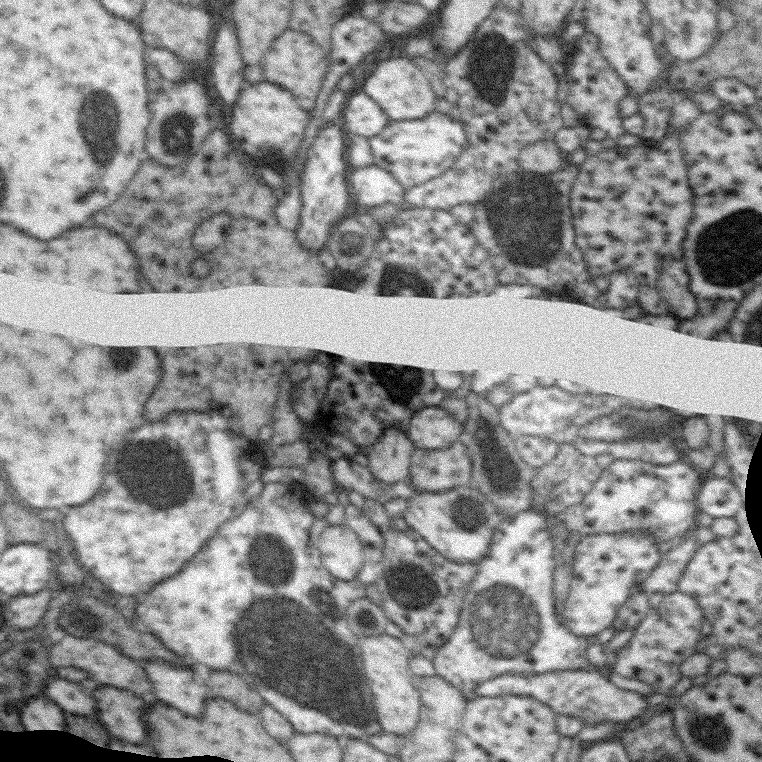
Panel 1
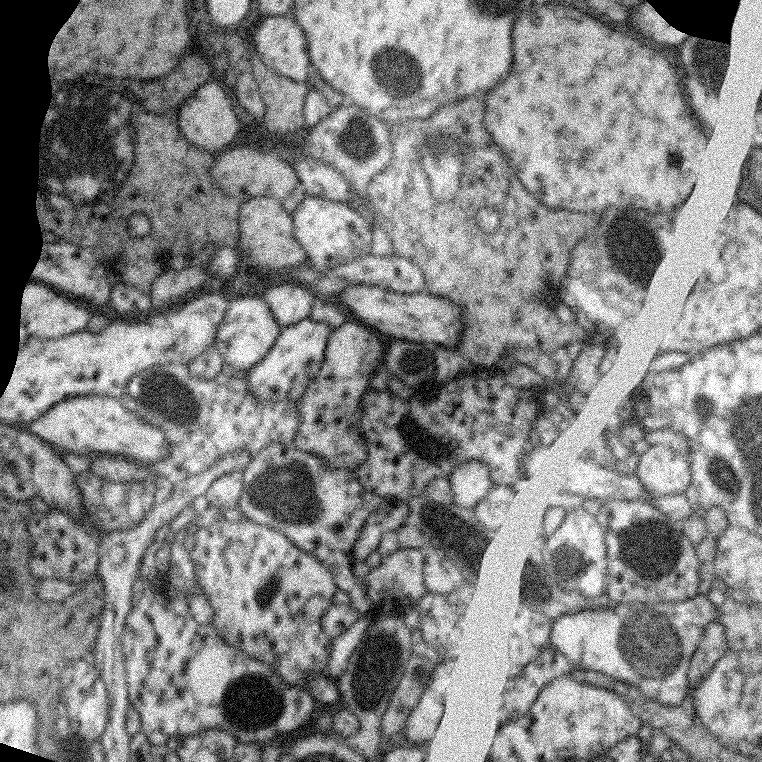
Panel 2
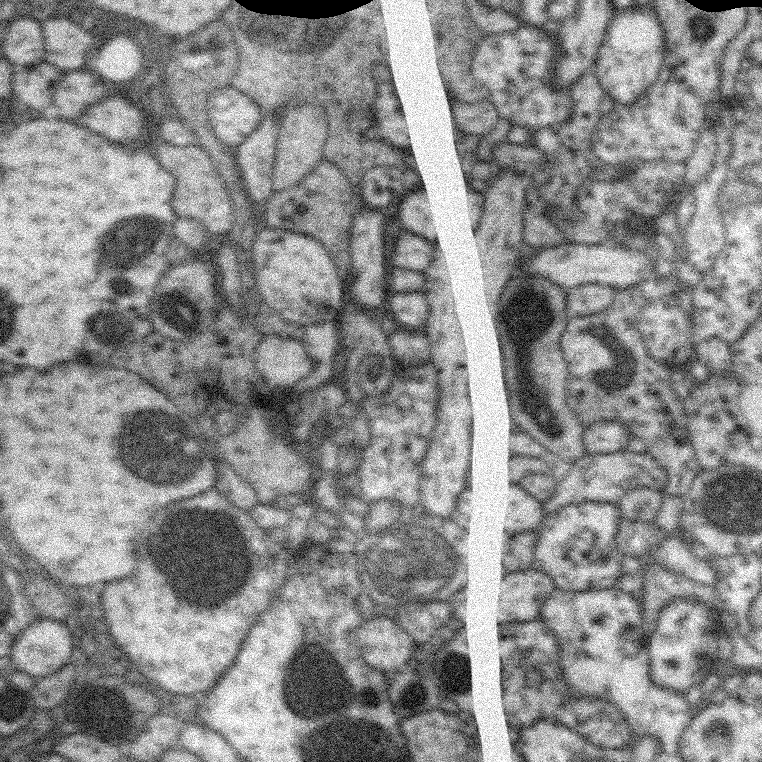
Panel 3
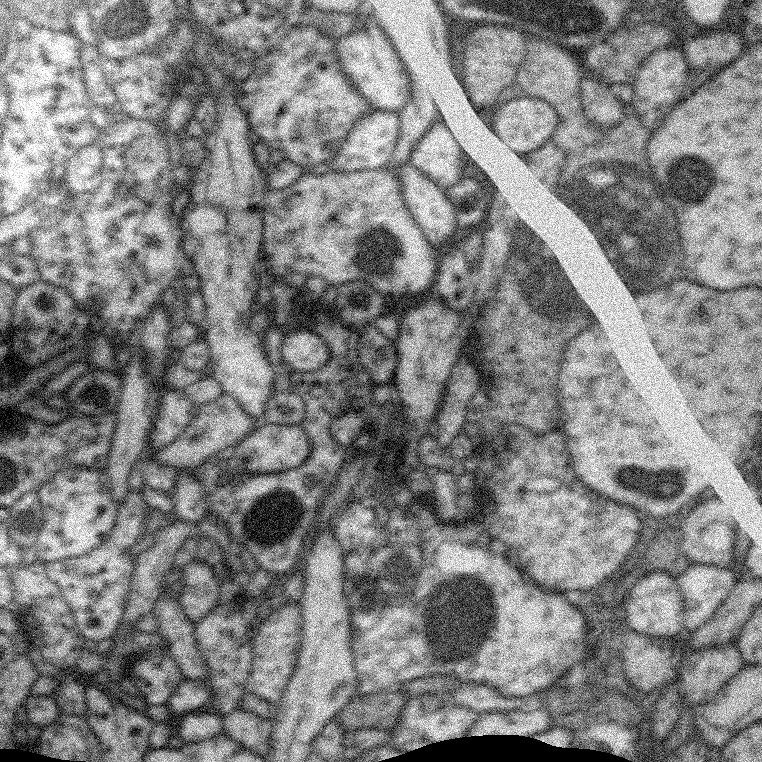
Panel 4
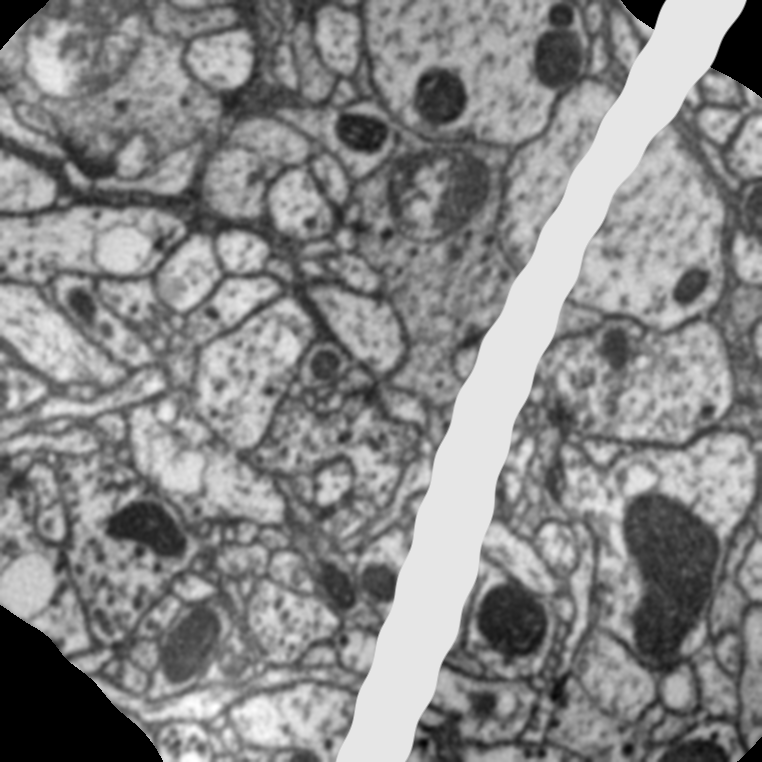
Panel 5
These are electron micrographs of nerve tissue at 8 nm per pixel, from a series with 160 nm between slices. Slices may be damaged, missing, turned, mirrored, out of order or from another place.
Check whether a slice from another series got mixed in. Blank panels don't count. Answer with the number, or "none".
none

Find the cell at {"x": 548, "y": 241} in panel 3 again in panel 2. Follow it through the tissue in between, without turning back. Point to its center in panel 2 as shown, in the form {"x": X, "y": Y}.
{"x": 226, "y": 491}

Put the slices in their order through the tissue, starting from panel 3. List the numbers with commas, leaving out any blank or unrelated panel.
3, 1, 2, 5, 4

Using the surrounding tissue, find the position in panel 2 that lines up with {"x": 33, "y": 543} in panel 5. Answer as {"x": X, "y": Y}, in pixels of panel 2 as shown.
{"x": 197, "y": 636}

